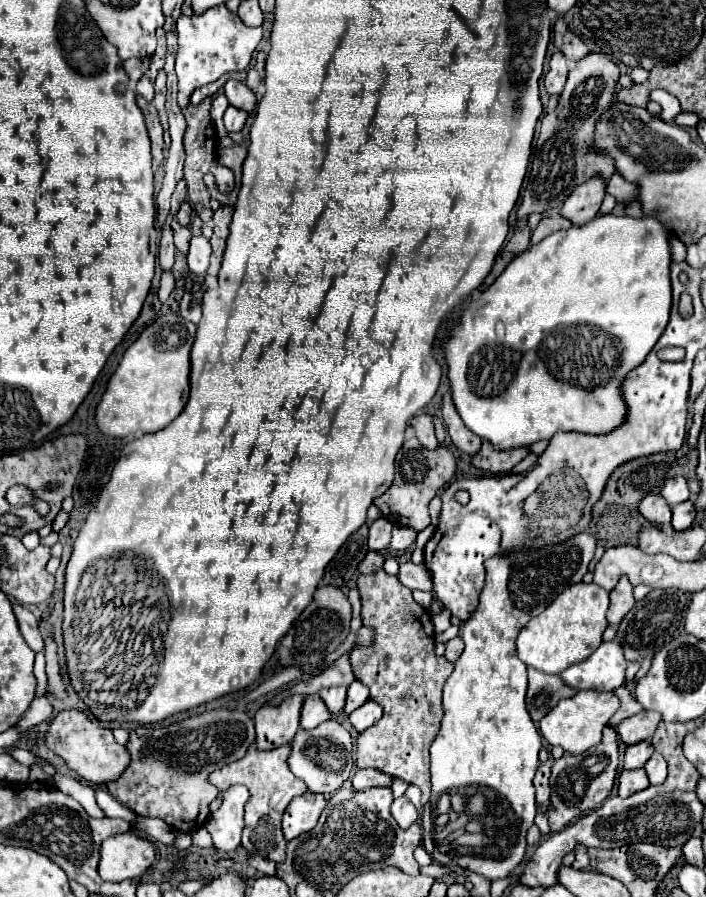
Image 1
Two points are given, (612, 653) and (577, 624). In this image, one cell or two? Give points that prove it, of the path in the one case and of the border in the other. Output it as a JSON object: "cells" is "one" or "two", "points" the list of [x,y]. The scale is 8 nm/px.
{"cells":"two","points":[[559,674],[565,671],[567,667],[579,664],[587,659],[587,657],[590,657],[602,642]]}

